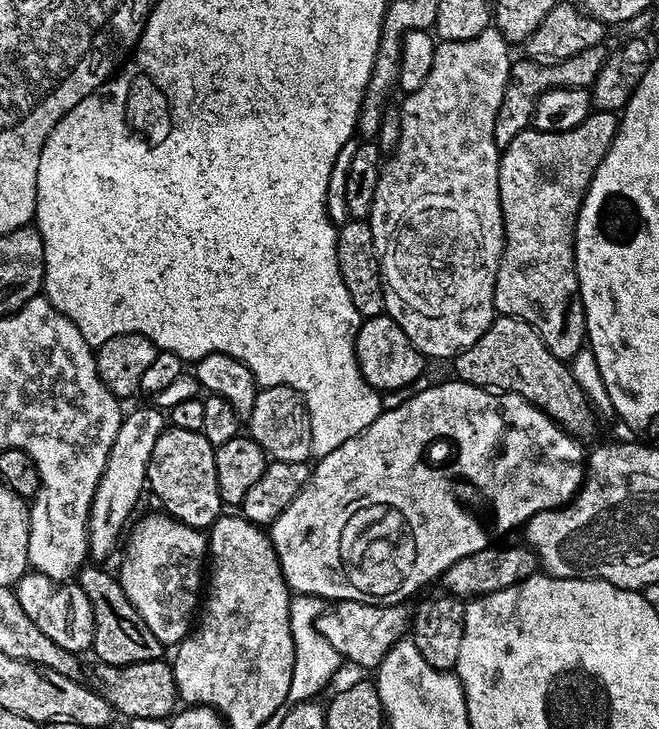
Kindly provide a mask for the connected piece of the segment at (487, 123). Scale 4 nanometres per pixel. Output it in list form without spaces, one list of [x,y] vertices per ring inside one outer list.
[[[488,27],[472,40],[468,41],[446,41],[436,45],[436,53],[433,58],[433,68],[424,84],[414,93],[405,95],[402,100],[403,116],[401,118],[401,140],[395,151],[391,153],[392,161],[383,165],[378,186],[374,194],[372,212],[366,217],[368,224],[372,227],[376,251],[379,253],[380,274],[386,289],[384,306],[387,315],[402,326],[406,338],[410,338],[412,345],[426,358],[432,356],[436,360],[455,358],[465,352],[486,330],[490,330],[493,320],[498,313],[494,302],[494,286],[500,259],[504,253],[504,215],[500,205],[500,187],[498,186],[498,174],[500,173],[501,149],[495,140],[495,120],[500,111],[500,103],[503,101],[504,88],[507,86],[508,73],[513,61],[508,58],[510,45],[504,39],[499,28]]]

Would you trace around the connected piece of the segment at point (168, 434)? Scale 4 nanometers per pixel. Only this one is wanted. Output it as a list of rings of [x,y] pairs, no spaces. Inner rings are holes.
[[[166,427],[150,456],[147,487],[160,499],[164,507],[161,509],[188,528],[211,529],[212,523],[222,514],[216,473],[216,448],[203,432]]]

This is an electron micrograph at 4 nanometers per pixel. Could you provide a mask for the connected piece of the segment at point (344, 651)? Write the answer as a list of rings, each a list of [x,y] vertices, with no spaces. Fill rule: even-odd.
[[[338,600],[329,610],[321,611],[316,620],[316,629],[334,646],[334,650],[345,661],[361,664],[364,668],[375,670],[380,667],[382,658],[400,640],[405,639],[410,628],[410,612],[404,604],[377,606],[353,600]]]

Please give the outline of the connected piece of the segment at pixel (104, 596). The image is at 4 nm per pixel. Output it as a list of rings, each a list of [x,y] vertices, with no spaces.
[[[85,566],[78,573],[80,589],[90,598],[96,614],[96,634],[92,639],[91,651],[96,652],[96,660],[101,664],[115,664],[117,668],[138,662],[161,659],[166,652],[165,645],[154,638],[154,630],[146,626],[138,610],[124,593],[124,587],[115,575],[103,572],[100,566]]]

